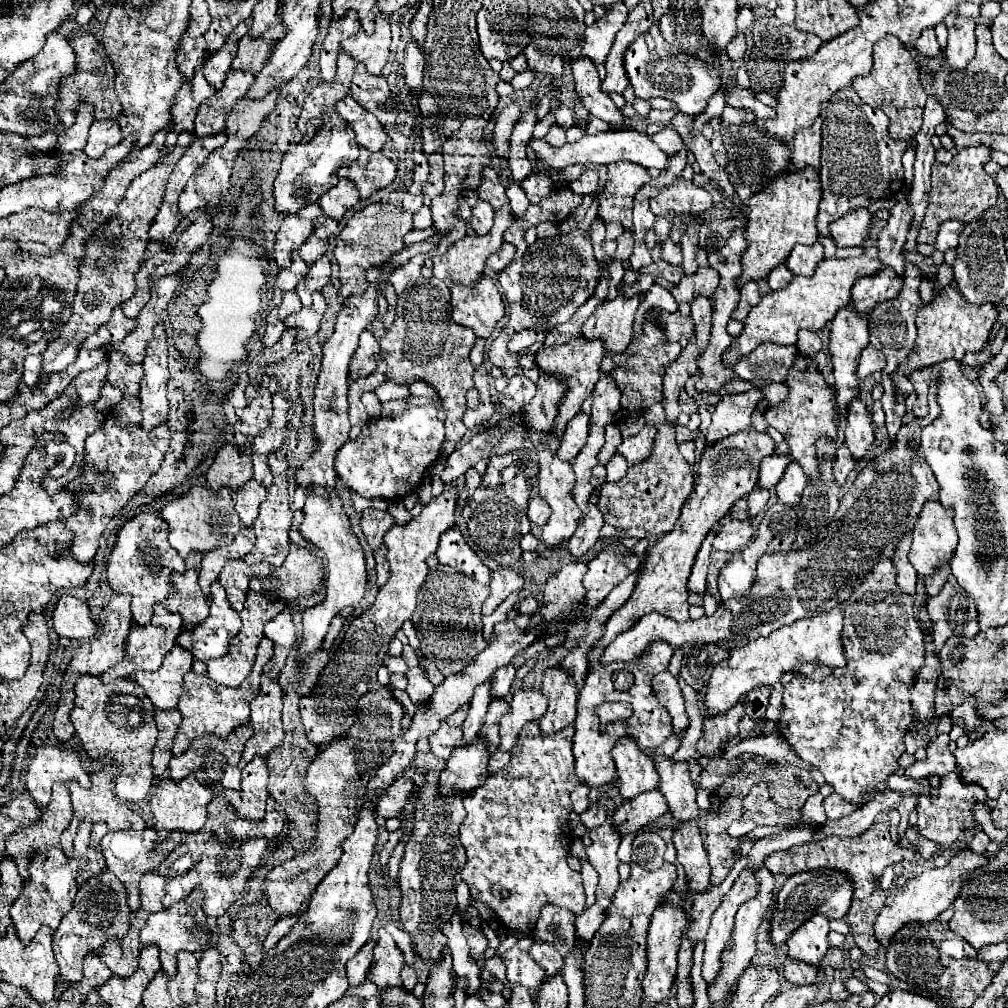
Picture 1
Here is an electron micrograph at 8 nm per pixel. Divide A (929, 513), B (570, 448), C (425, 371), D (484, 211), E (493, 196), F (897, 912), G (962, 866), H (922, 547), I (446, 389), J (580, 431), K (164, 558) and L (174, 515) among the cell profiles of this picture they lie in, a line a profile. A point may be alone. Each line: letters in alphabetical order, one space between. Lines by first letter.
A H
B J
C I
D
E
F G
K
L

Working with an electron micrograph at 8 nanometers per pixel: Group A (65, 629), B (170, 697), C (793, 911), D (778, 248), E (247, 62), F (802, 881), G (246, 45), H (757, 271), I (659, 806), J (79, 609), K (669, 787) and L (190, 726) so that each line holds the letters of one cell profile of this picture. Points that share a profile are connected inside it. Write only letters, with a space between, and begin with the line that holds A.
A J
B
C F
D H
E G
I
K
L

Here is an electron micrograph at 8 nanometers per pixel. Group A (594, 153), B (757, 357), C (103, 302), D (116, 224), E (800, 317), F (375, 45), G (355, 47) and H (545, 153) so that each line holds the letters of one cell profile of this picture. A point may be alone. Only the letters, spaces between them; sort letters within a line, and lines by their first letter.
A H
B
C D
E
F G

